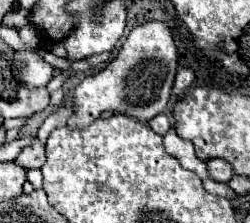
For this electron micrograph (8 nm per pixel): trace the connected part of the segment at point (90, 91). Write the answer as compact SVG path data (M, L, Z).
M147 22L129 32L117 58L113 58L97 74L85 76L73 90L69 128L85 128L99 118L101 112L113 112L131 116L141 122L149 122L161 114L169 102L171 86L177 74L177 48L171 30L165 22Z

